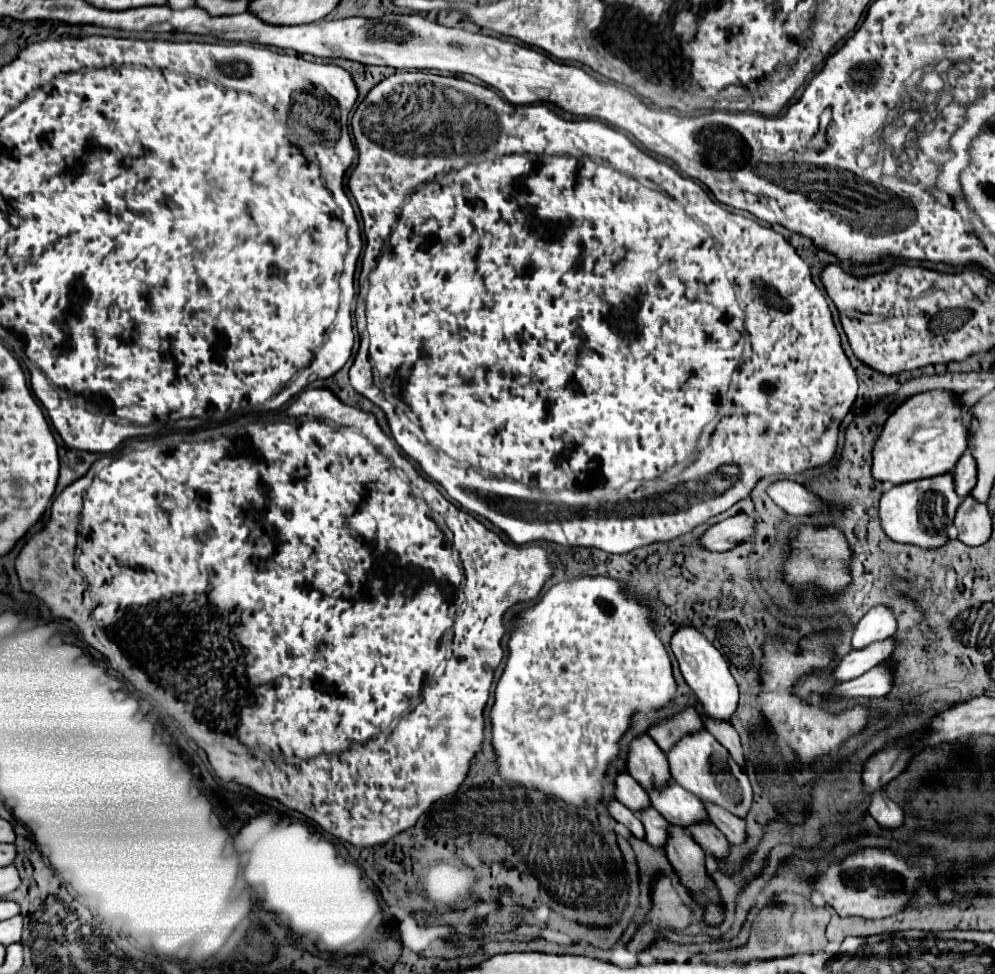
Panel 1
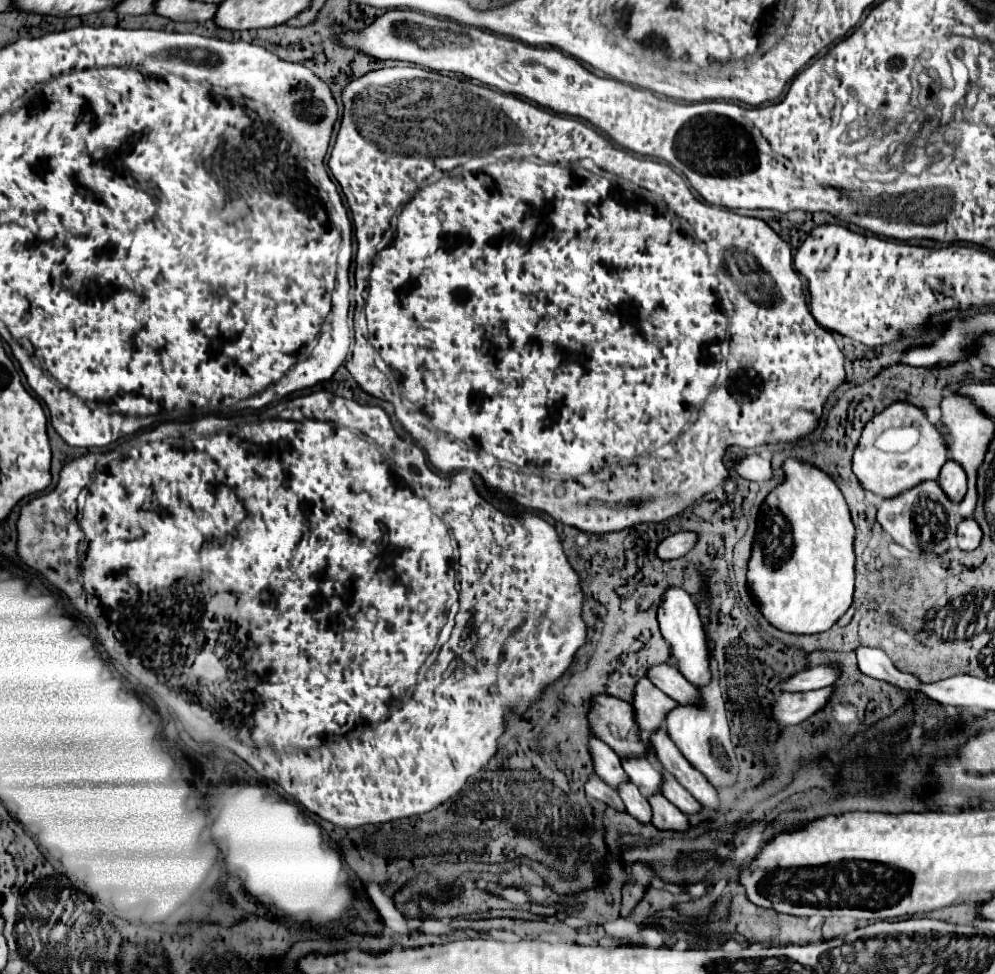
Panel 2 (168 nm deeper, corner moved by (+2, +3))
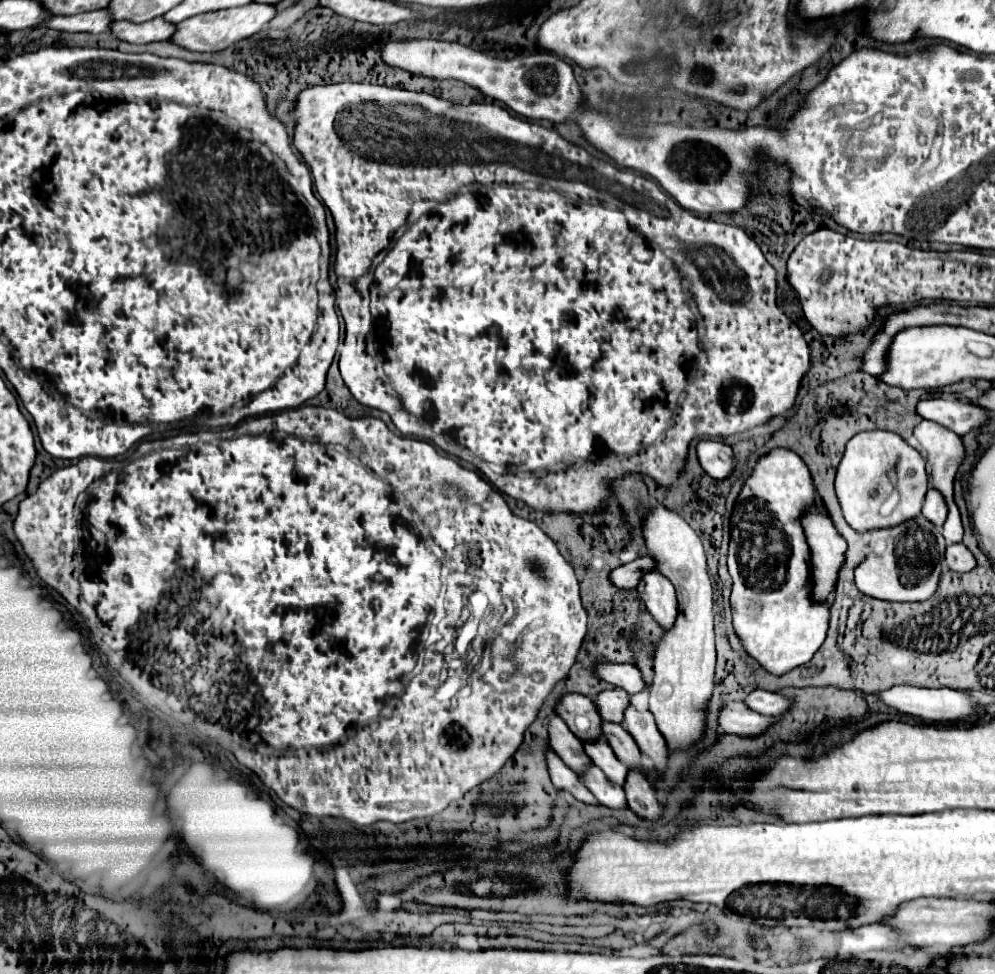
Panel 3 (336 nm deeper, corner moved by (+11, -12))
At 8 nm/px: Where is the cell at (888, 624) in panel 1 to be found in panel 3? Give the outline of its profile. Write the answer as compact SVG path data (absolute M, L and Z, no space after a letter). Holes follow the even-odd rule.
M893 686L879 692L879 696L887 706L923 720L959 720L975 712L975 704L969 694L949 688L933 690L917 686Z

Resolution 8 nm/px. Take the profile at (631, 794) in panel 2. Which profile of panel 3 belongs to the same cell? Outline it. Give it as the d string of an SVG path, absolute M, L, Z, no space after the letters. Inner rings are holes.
M589 764L589 768L583 772L581 780L587 786L587 790L597 798L599 804L609 806L609 808L627 808L623 788L619 788L619 784L611 782L601 772L601 768L597 768L595 764Z

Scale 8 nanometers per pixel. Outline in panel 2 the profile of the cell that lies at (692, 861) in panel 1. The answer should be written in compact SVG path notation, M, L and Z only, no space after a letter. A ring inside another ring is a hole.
M664 795L652 797L650 805L654 813L652 825L656 829L662 829L662 831L688 831L690 829L688 817L682 811L678 811L674 805L670 805L670 801L666 801Z

